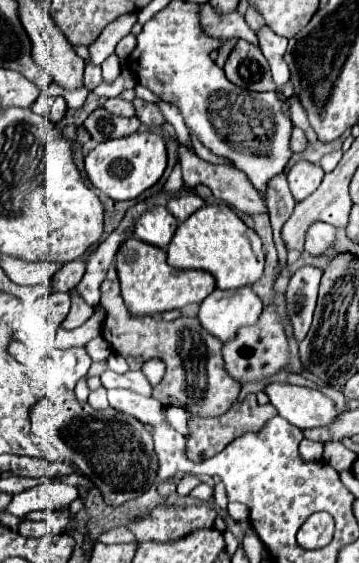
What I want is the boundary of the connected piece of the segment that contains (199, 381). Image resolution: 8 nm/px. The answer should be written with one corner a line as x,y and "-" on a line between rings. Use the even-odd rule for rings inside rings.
105,279
101,285
101,307
105,309
103,337
115,351
119,351
125,357
129,369
139,369
141,363
145,363
145,359
151,357
165,359
165,383
153,389
155,399
167,405
167,399
175,397
181,403
187,403
187,411
191,415
213,415
215,407
225,409
237,399
241,387
231,379
229,371
223,365
223,343
219,339
213,339
213,335
205,333
195,317
179,317
175,321
163,321
155,315
131,317
121,299
119,281
109,279

